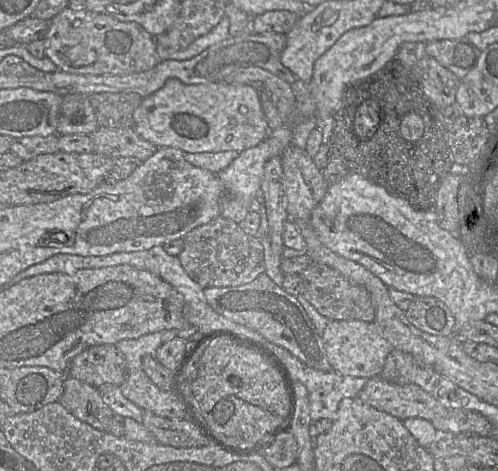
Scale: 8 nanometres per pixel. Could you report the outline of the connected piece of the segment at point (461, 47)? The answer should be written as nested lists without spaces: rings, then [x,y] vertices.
[[[467,37],[426,42],[426,54],[463,79],[476,65],[480,51]]]

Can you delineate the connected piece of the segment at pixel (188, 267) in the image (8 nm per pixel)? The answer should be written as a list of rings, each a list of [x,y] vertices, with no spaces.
[[[218,217],[200,225],[188,232],[183,242],[184,248],[178,258],[187,275],[202,288],[240,286],[265,273],[264,249],[260,239],[247,235],[231,220]]]

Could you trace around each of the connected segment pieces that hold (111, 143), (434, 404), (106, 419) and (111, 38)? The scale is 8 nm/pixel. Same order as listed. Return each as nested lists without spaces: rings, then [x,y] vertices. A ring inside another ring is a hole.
[[[99,126],[91,134],[94,153],[113,159],[133,157],[145,161],[159,147],[142,139],[132,127],[108,128]]]
[[[377,375],[367,379],[366,384],[357,397],[377,410],[389,413],[400,420],[407,418],[426,419],[433,423],[439,434],[459,434],[458,424],[452,418],[448,418],[448,409],[453,408],[445,407],[432,395],[414,383],[397,385],[387,382],[380,375]]]
[[[64,376],[63,393],[58,402],[80,421],[97,430],[110,432],[110,420],[114,413],[103,402],[96,387]]]
[[[70,5],[50,21],[46,57],[59,70],[75,74],[128,75],[148,71],[162,60],[155,37],[137,22],[125,22],[83,6]]]

